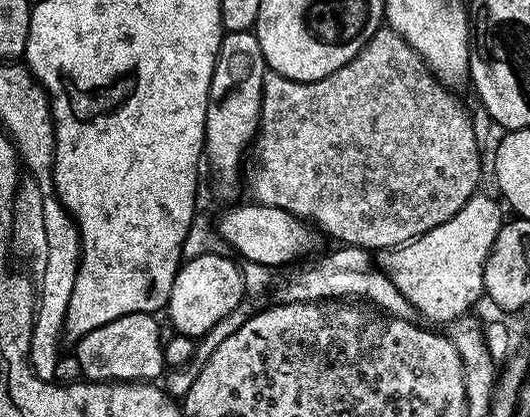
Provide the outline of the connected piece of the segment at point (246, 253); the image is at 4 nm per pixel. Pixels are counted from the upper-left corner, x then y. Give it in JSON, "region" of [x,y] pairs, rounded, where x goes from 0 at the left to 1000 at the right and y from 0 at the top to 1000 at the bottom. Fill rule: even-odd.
{"region":[[[468,489],[426,499],[432,504],[419,516],[417,530],[413,525],[417,568],[442,609],[451,607],[457,614],[453,619],[462,626],[521,640],[519,635],[538,635],[543,626],[557,624],[566,607],[589,602],[592,552],[585,532],[570,530],[566,520],[549,516],[526,496]],[[447,496],[449,501],[440,501]]]}

